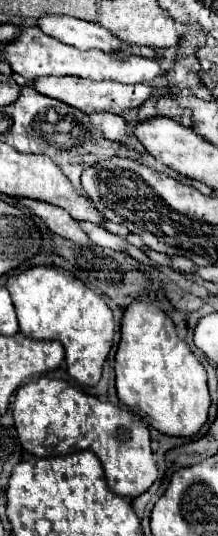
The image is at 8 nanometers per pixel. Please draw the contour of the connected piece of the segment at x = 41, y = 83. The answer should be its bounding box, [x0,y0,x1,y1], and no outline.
[33,77,151,113]

